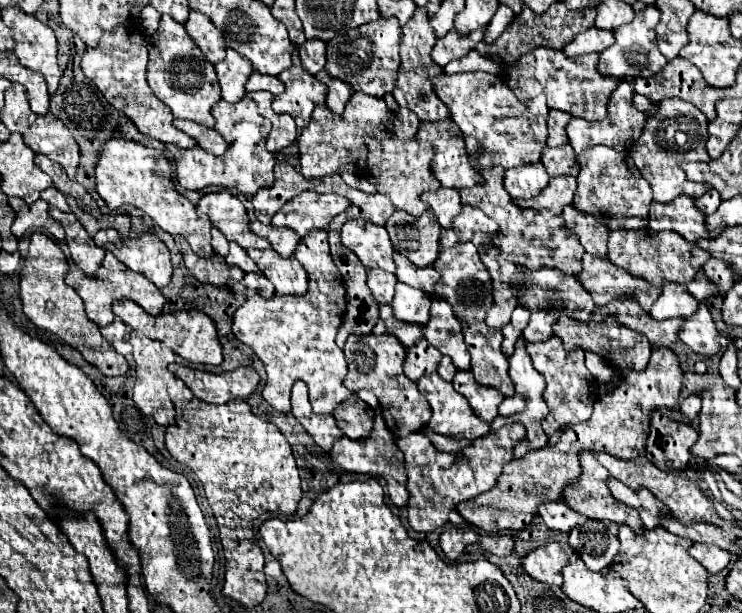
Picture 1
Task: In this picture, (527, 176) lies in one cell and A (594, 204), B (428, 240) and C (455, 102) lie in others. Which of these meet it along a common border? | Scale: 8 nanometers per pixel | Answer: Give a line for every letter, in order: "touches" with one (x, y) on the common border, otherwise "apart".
A: apart
B: apart
C: touches (523, 164)

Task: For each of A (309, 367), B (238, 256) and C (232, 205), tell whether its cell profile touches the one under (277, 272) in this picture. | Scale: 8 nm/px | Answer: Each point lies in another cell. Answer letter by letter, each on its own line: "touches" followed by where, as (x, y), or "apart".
A: touches (307, 283)
B: touches (254, 260)
C: touches (260, 248)

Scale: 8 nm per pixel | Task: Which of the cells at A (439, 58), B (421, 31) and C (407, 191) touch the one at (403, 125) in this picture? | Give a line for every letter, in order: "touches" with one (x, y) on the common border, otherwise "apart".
A: apart
B: touches (412, 111)
C: touches (402, 138)

